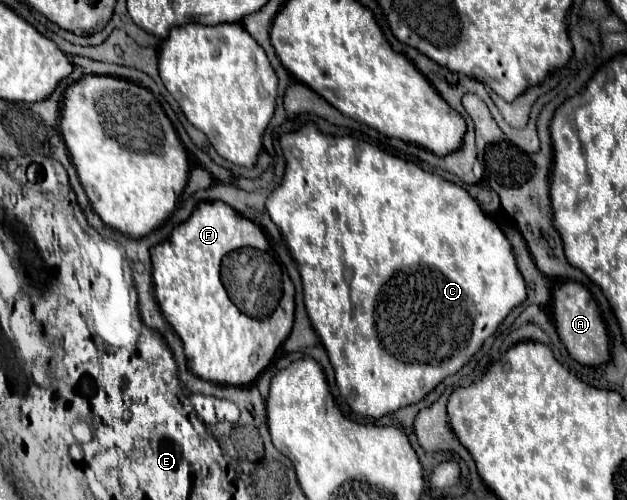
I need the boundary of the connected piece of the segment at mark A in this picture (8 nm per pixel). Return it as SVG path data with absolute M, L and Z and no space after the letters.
M563 282L553 290L553 314L555 314L555 326L557 332L567 346L569 354L585 364L585 366L605 366L611 360L609 352L609 334L607 326L601 318L599 306L593 298L593 294L579 282Z

